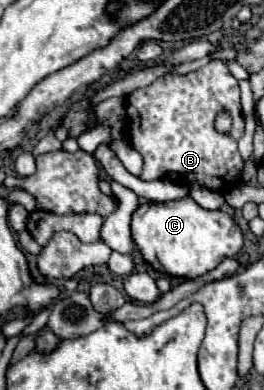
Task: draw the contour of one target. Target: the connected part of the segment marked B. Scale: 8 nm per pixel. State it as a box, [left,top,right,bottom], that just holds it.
[125,61,245,193]

